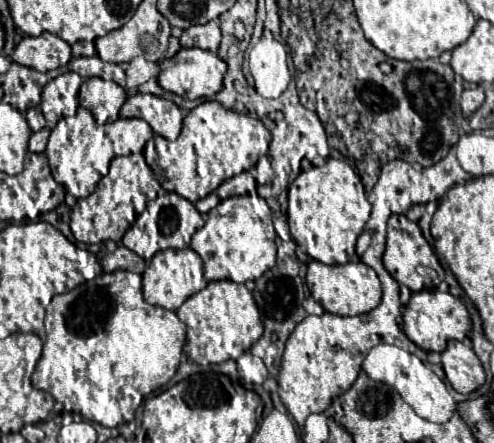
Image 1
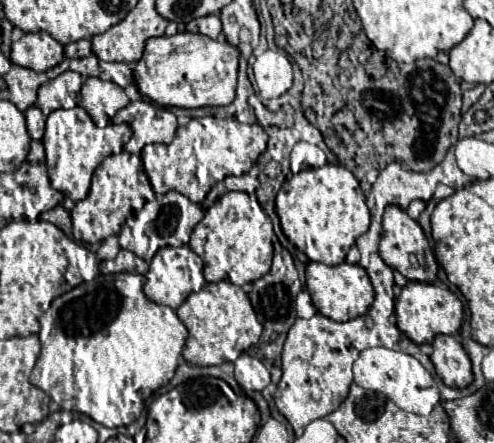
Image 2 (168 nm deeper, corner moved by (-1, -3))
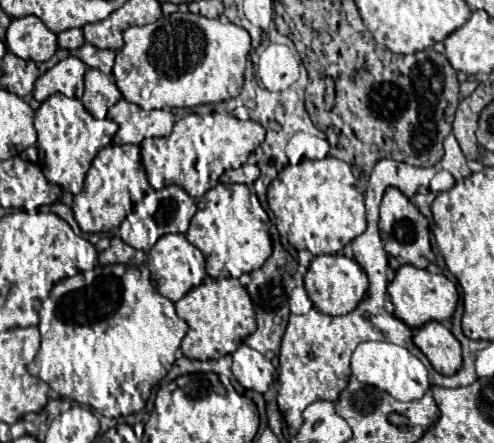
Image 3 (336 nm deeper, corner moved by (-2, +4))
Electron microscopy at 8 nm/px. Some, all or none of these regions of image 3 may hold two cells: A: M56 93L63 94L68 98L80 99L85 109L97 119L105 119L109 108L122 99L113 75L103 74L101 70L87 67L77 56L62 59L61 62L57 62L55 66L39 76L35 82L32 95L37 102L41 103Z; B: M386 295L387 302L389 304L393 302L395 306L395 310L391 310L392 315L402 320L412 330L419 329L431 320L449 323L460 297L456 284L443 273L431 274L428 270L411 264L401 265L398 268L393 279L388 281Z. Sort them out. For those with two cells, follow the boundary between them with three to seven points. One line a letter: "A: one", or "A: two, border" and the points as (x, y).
A: two, border (88, 67), (84, 72), (83, 92), (80, 98)
B: one

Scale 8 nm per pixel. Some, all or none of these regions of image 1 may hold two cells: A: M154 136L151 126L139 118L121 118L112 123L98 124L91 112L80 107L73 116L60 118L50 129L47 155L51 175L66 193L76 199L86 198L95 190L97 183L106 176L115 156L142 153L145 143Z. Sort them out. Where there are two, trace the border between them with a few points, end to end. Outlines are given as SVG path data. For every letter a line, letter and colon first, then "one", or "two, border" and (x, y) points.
A: one

